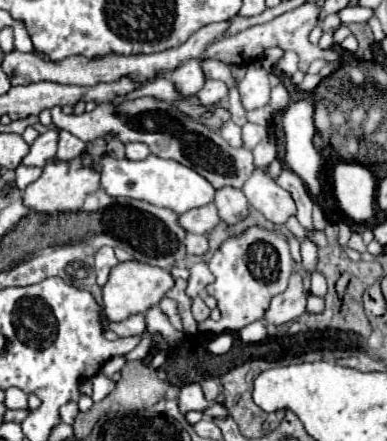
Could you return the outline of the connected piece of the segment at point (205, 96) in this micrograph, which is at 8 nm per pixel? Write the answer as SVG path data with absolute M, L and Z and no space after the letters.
M206 80L206 86L196 96L200 98L200 102L206 102L206 104L220 102L228 98L228 86L222 80Z

